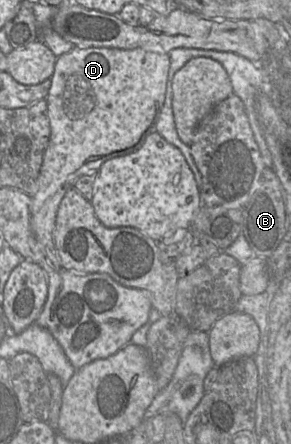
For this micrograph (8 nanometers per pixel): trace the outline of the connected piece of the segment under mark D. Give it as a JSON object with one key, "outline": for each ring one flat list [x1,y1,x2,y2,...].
{"outline":[[73,47,70,52,57,57,51,77,51,87,46,97,46,115,50,122,51,135,44,151,36,189,31,197,32,231,54,269,64,269,54,242,56,214,61,200,81,176,96,174,105,161,137,151,146,137,155,131,165,100,169,66,168,54,142,48,125,50,106,47]]}

